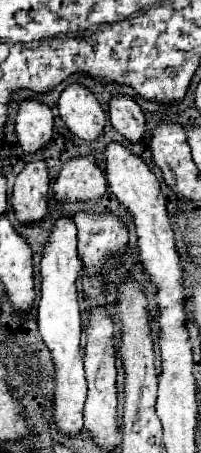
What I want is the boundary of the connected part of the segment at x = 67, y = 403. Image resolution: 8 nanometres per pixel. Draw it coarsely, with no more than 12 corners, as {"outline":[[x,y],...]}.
{"outline":[[73,219],[41,259],[39,333],[55,367],[57,431],[83,429],[87,381]]}

